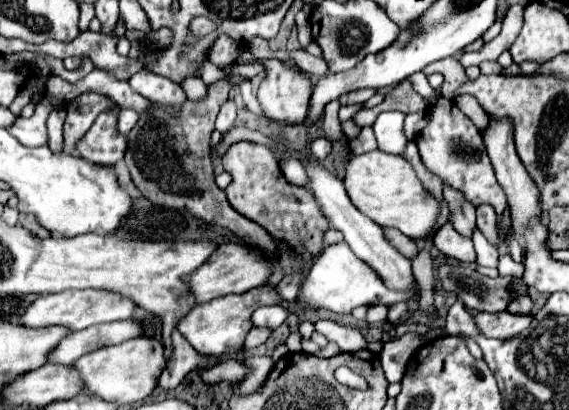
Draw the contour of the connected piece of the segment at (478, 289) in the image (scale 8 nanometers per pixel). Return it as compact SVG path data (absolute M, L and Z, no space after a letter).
M462 263L440 265L438 281L444 291L456 293L470 311L504 311L512 297L526 293L526 285L522 283L522 279L490 279Z

